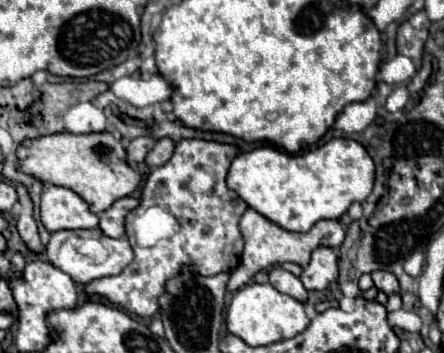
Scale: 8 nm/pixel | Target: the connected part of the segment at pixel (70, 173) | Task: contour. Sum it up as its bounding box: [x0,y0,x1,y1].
[18,131,140,215]

